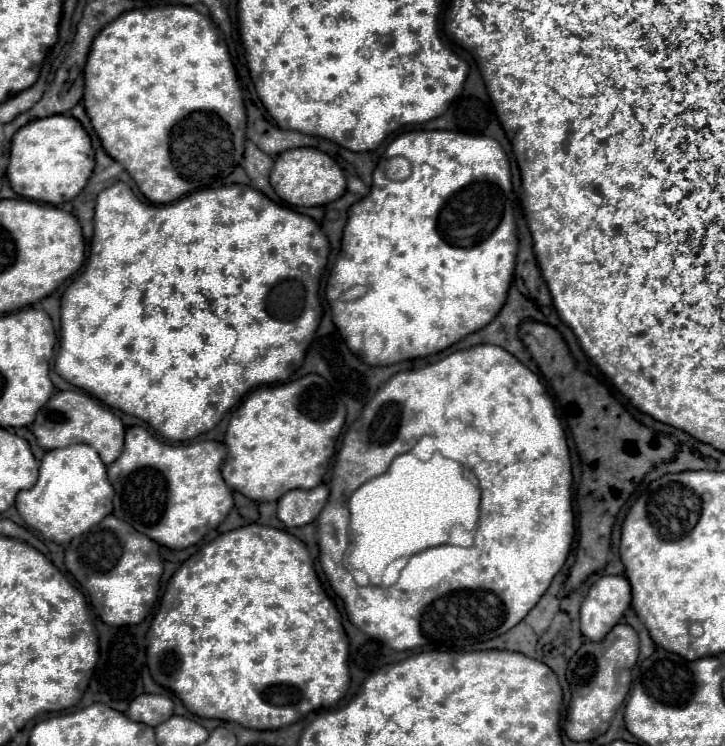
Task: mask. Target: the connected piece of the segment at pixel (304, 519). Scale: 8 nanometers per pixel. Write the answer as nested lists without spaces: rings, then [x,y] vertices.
[[[317,485],[317,489],[311,491],[293,491],[285,493],[281,497],[279,507],[277,507],[277,517],[287,525],[287,527],[303,527],[321,513],[329,497],[329,489],[325,485]]]

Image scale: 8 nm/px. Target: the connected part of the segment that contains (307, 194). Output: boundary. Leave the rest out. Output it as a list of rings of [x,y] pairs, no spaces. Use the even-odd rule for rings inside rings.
[[[301,147],[281,153],[271,171],[271,185],[275,193],[293,207],[327,205],[345,193],[345,177],[341,167],[327,153],[313,147]]]

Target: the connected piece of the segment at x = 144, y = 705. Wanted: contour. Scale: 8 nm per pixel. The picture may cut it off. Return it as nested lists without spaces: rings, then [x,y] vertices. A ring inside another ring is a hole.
[[[143,693],[141,697],[133,699],[133,703],[127,709],[129,719],[141,721],[151,727],[157,727],[161,721],[167,721],[171,715],[173,715],[173,701],[165,695]]]

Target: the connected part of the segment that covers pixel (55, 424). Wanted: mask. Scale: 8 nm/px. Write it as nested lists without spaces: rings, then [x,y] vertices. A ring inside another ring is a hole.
[[[57,391],[49,399],[49,403],[37,413],[37,419],[33,423],[33,433],[37,437],[39,447],[43,449],[57,449],[73,443],[87,443],[93,449],[97,449],[103,463],[109,465],[121,455],[125,427],[123,427],[123,421],[117,415],[113,415],[105,405],[101,405],[97,399],[75,391]]]

